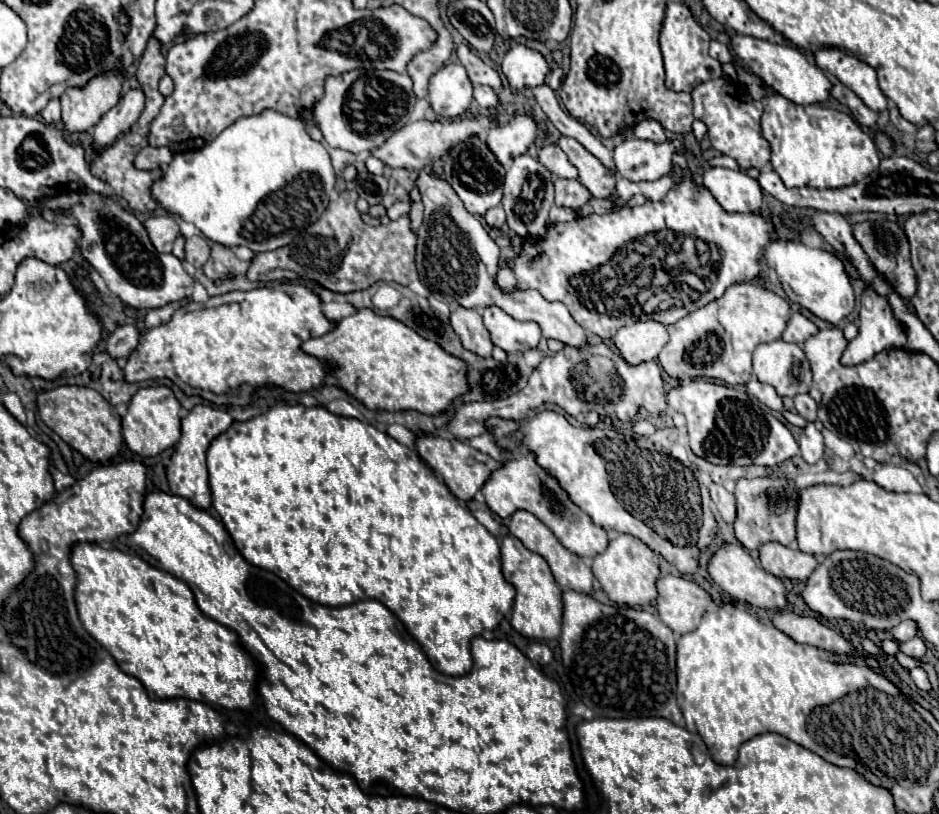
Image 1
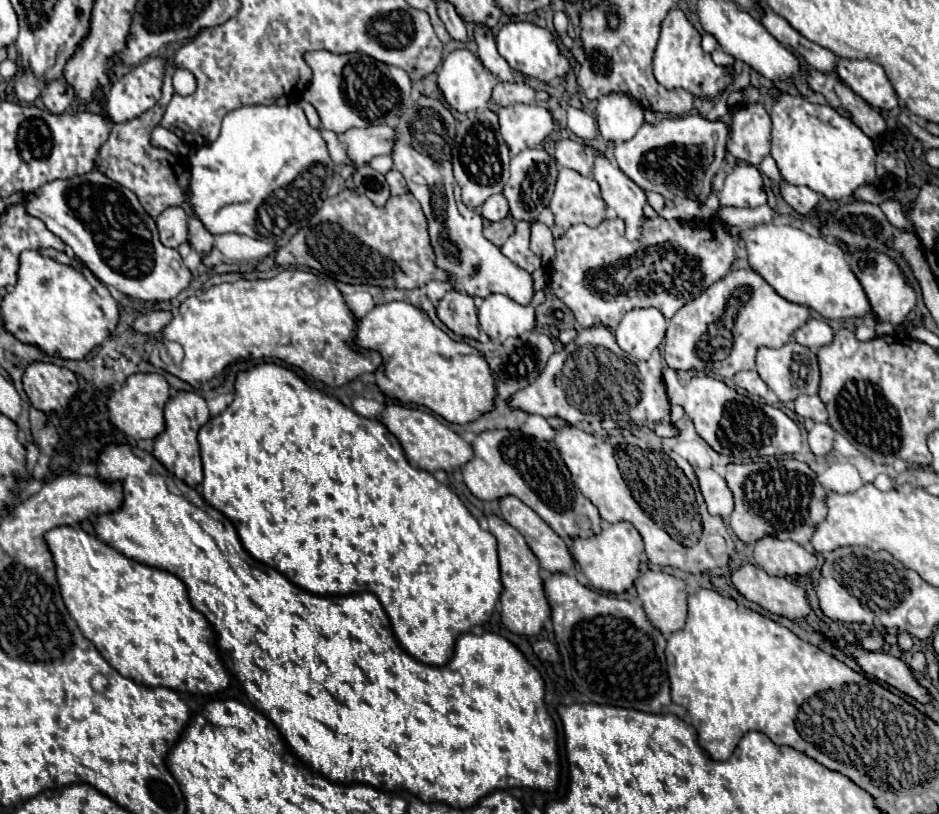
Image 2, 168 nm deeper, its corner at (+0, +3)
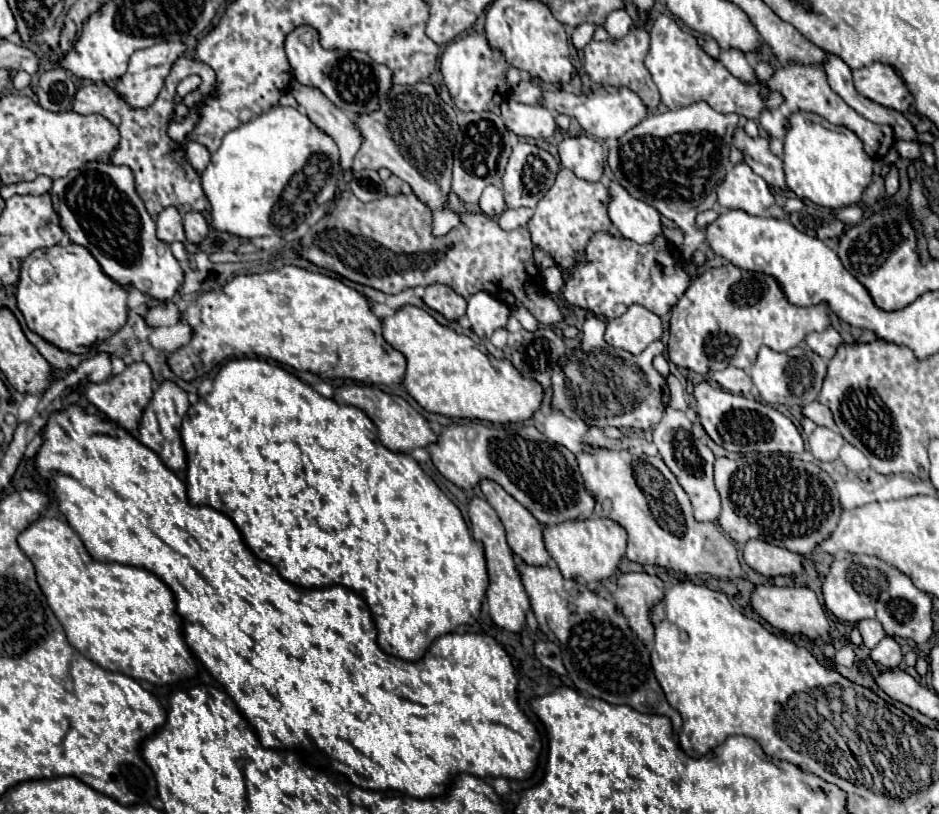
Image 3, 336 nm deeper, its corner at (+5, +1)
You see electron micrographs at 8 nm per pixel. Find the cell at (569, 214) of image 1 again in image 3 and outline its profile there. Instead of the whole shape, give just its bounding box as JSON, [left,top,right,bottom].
[499,208,531,230]

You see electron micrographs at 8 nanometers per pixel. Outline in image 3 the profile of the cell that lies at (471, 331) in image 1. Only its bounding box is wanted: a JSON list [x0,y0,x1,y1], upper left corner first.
[423,284,467,322]

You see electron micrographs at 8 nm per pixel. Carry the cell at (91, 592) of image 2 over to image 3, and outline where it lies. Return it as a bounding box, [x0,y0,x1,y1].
[17,516,197,686]

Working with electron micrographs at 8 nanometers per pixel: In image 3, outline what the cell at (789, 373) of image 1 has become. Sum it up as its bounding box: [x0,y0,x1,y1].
[751,344,827,406]

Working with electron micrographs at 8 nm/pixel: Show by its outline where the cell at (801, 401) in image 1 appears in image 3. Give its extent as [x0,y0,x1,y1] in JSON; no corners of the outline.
[801,400,835,430]

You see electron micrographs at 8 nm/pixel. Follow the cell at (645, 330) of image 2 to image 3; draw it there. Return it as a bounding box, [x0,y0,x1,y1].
[605,304,661,354]

